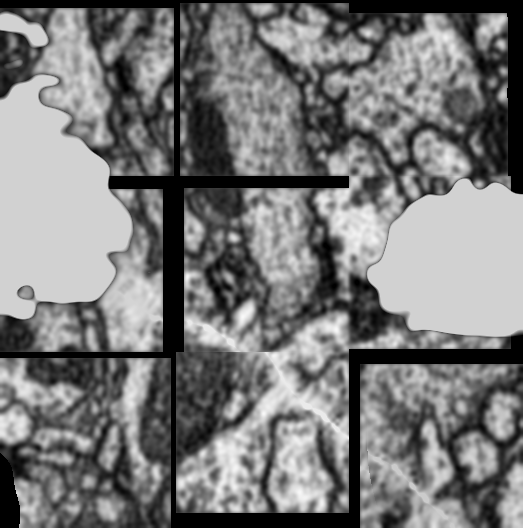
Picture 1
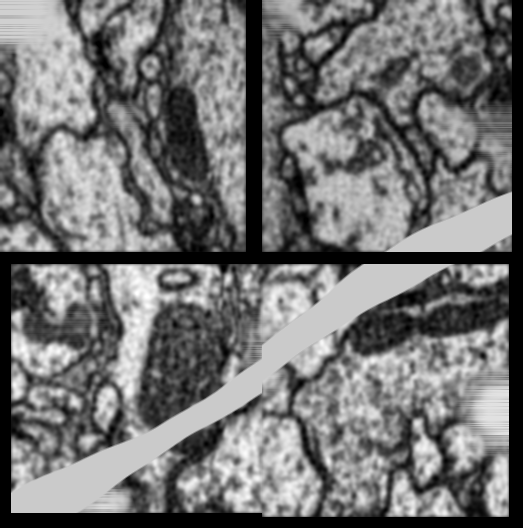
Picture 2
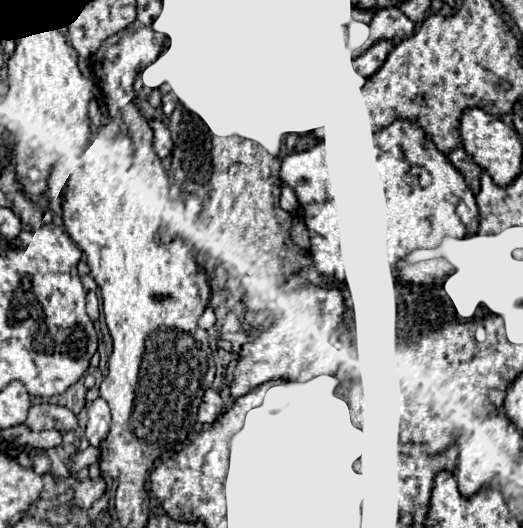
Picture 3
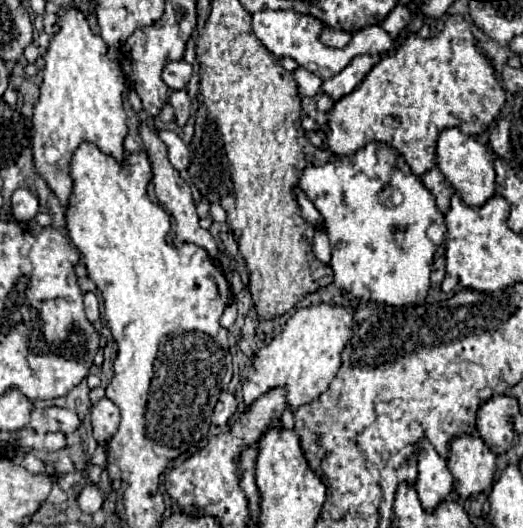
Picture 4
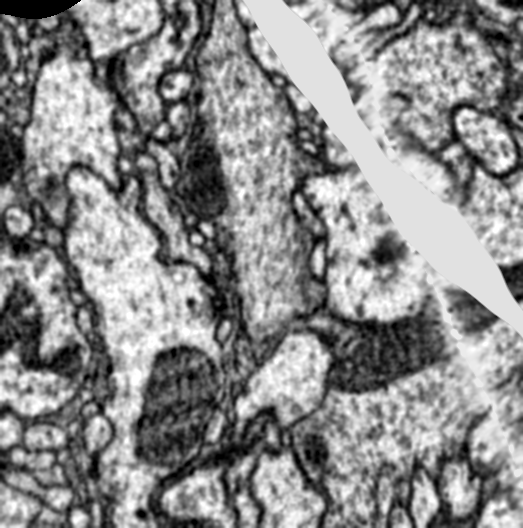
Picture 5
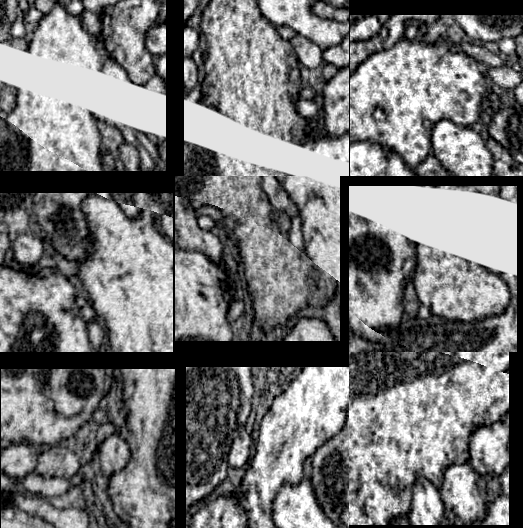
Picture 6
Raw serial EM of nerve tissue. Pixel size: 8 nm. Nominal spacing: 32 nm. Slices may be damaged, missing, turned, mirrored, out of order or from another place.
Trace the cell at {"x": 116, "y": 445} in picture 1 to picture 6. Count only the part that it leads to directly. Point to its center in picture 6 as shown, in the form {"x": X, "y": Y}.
{"x": 114, "y": 454}

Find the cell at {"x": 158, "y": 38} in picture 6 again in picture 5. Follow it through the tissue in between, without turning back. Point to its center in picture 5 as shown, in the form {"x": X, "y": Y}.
{"x": 176, "y": 86}

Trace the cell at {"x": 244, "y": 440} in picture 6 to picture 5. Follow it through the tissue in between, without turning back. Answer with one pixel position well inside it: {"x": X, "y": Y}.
{"x": 216, "y": 429}

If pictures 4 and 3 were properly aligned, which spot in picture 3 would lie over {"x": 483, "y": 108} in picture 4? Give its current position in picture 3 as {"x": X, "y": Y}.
{"x": 505, "y": 88}

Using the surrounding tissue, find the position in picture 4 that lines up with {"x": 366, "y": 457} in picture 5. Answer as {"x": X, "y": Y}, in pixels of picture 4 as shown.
{"x": 369, "y": 443}

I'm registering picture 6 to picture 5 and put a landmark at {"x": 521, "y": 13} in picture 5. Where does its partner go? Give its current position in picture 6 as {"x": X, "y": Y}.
{"x": 505, "y": 34}

